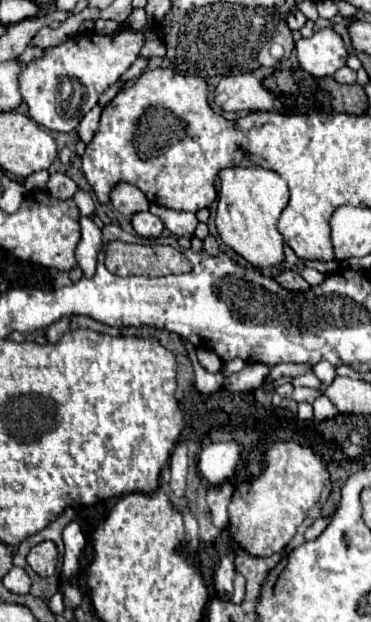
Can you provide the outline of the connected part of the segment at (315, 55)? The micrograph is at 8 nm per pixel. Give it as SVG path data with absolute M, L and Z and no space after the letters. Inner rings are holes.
M321 29L309 39L297 41L297 61L313 77L331 77L347 61L343 39L333 29Z

